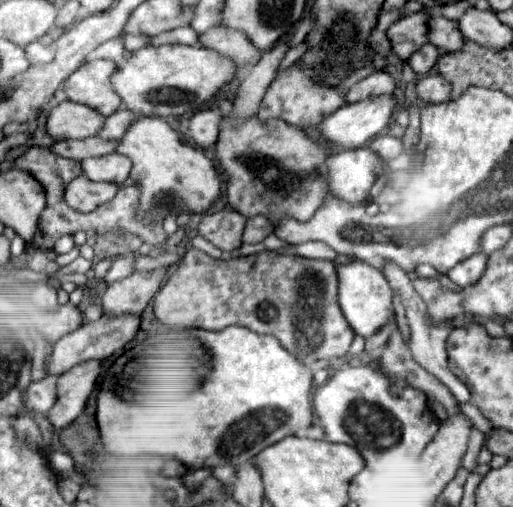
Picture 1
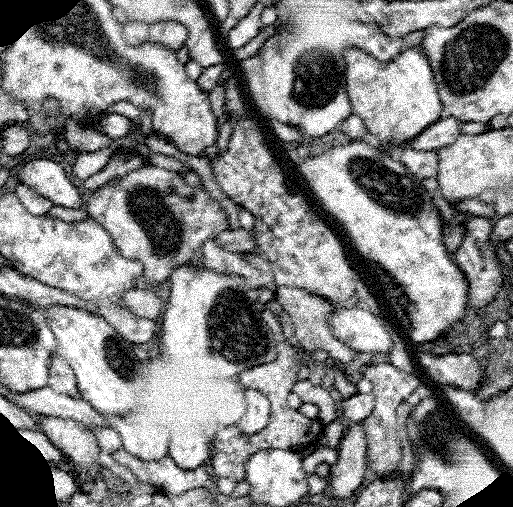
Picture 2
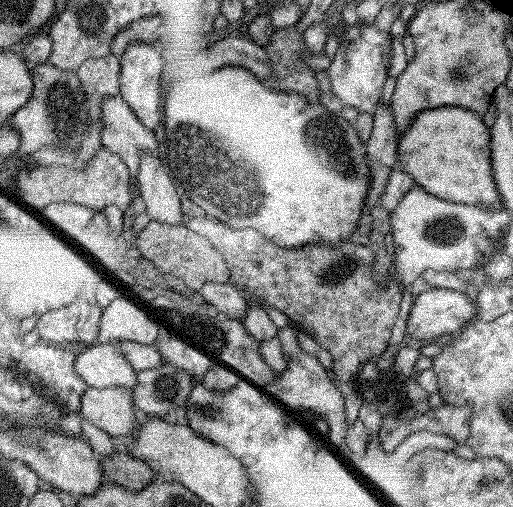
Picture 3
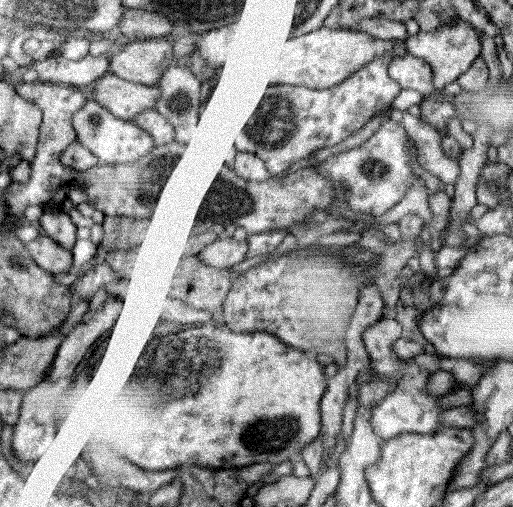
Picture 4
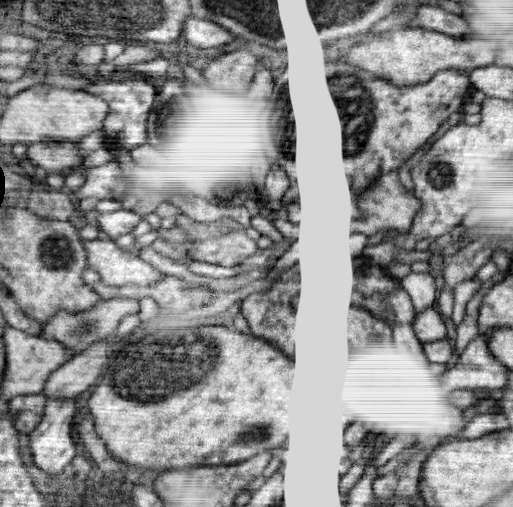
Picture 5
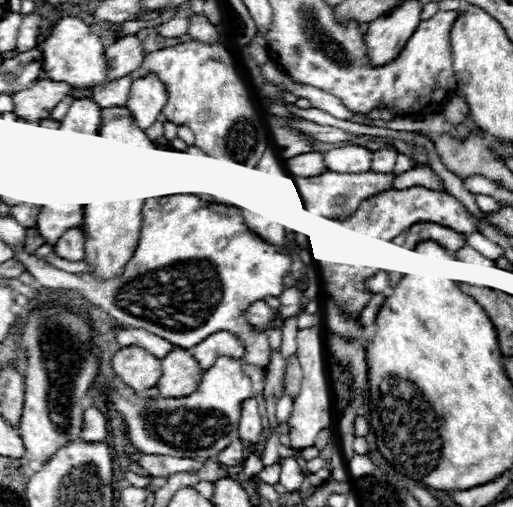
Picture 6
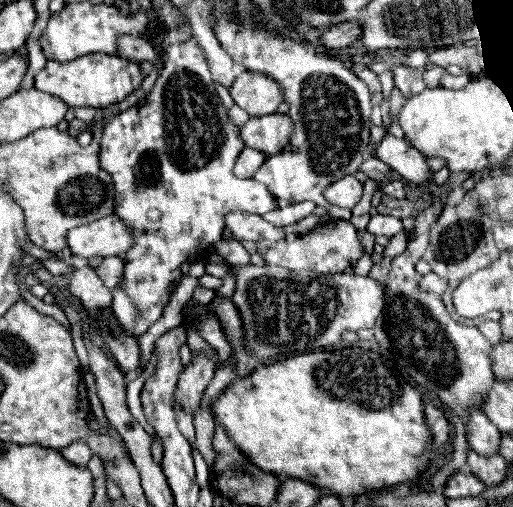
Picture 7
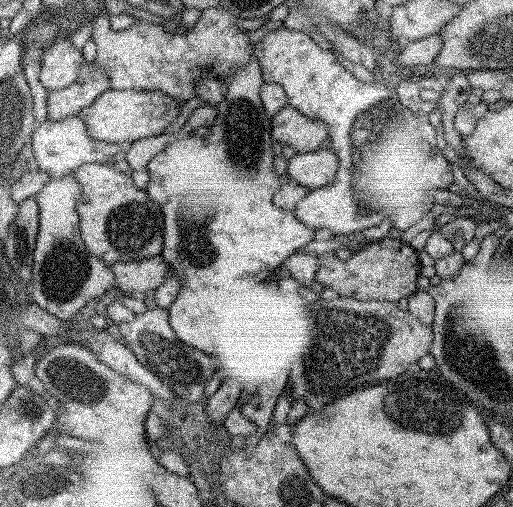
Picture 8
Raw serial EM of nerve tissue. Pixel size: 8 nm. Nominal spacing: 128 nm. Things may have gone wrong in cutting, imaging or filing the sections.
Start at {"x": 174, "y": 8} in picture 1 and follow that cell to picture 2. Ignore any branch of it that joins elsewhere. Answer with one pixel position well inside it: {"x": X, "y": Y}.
{"x": 70, "y": 435}

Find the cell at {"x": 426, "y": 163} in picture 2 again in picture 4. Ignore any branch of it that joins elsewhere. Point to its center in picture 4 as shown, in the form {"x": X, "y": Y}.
{"x": 312, "y": 455}

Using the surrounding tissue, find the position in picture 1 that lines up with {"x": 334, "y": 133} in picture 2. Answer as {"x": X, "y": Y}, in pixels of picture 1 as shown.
{"x": 313, "y": 411}

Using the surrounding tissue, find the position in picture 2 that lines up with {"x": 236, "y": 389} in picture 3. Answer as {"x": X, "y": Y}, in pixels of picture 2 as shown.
{"x": 160, "y": 289}

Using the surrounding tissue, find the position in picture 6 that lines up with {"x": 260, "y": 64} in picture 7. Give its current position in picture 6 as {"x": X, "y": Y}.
{"x": 110, "y": 363}

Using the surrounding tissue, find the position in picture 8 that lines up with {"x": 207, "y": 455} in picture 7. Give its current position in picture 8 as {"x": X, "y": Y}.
{"x": 266, "y": 483}

